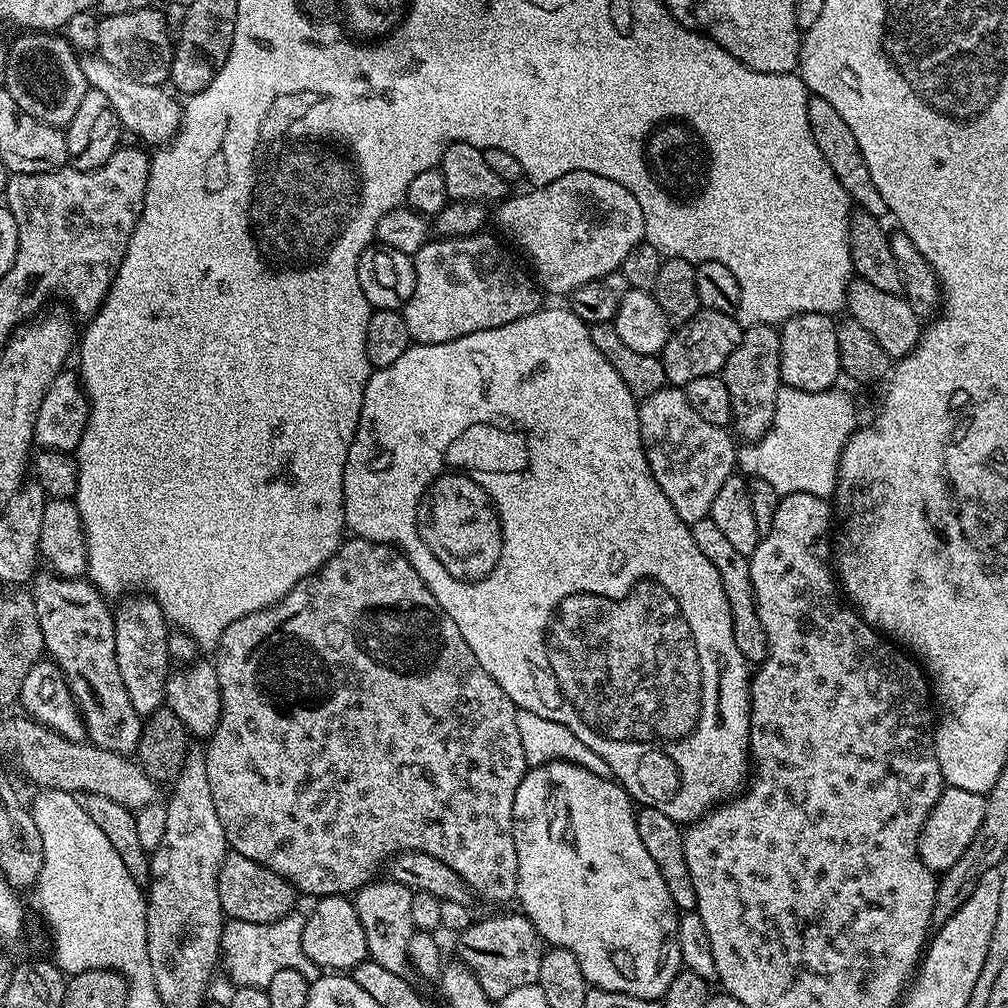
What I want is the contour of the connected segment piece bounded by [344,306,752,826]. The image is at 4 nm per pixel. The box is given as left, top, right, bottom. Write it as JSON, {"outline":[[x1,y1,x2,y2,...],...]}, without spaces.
{"outline":[[544,306,541,307,540,311,530,314,526,318,518,318,518,322,510,322,506,326,498,326,490,330,471,332,450,342,442,342,441,344,413,343,406,350,406,354,402,354,402,358,398,358,398,362,390,362,390,366,375,369,368,378,368,385,362,398,362,410,358,418,358,426,344,467,344,522,347,531,353,537,361,540,373,540,379,544,391,544,399,548,408,557,408,561,412,563,414,570,418,570,418,574,422,578,422,582,426,582,430,594,434,594,434,598,438,598,438,606,442,606,442,610,446,610,446,614,450,614,450,618,454,618,454,622,458,622,458,630,462,630,462,638,466,638,466,646,470,646,470,650,474,650,474,658,478,658,478,662,482,662,486,674,490,674,490,678,494,678,494,682,498,682,498,686,502,686,502,690,506,690,509,698,516,703,517,709,525,708,542,718,550,718,550,722,562,722,562,726,574,730,574,734,578,734,578,738,582,738,582,742,586,742,586,746,590,746,590,750,594,750,594,754,598,754,598,758,603,758,606,761,606,766,610,766,616,783,632,797,637,805,662,810,662,814,666,814,666,818,670,818,678,825,687,826,699,820,705,812,715,808,716,805,733,799,734,794,739,793,745,787,750,776,748,735,752,729,750,726,750,714,752,713,750,665,742,654,742,650,738,650,738,642,734,640,734,626,730,614,730,602,726,600,726,590,722,588,718,570,714,570,714,562,710,562,710,558,706,558,706,554,702,554,702,550,698,550,698,542,694,542,690,525,682,522,682,518,678,518,678,510,674,510,674,506,670,506,670,498,666,498,666,494,662,494,662,490,650,470,650,462,644,453,644,443,640,433,640,410,637,397,632,395,632,391,626,386,626,382,620,377,618,370,614,370,614,366,610,366,610,362,606,362,602,350,598,350,598,346,594,346,589,325,579,320,572,313,571,307,548,308,548,306]]}

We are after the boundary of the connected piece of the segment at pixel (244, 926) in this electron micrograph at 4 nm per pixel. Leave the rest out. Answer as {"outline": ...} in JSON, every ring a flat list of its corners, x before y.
{"outline":[[293,910,269,924,228,920,220,939,224,963,235,987,267,989,279,970,303,969,307,963,302,948,305,917]]}

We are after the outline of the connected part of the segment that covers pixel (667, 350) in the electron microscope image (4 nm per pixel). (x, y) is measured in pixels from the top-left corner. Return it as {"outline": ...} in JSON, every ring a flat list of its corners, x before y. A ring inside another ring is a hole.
{"outline":[[701,308,692,320,679,325,669,335,662,353,668,384,683,386,694,382,694,378,706,378,723,373,726,358,734,354,740,341,742,325,736,316,727,316,718,310]]}

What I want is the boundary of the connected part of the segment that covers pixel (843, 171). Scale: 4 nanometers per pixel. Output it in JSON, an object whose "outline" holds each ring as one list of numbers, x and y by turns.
{"outline":[[809,95,808,113,810,114,810,134,814,134,814,142,818,150,822,150,822,158,826,158,830,170,834,170,834,178,842,182,842,190,846,190,849,201,859,211,869,212,871,216,884,218,889,215,886,201,882,199,882,193,878,186,874,186,874,178,870,178,870,170,866,166,866,158,862,158,862,150,858,146,858,141,854,138,850,126,846,126,846,121,838,115,838,110,826,102,826,98]]}

